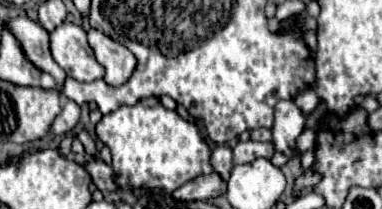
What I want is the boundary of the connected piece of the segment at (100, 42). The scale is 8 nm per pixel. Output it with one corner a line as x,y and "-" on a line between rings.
89,29
87,37
99,65
105,69
105,83
109,83
111,87
121,87
137,67
135,55
127,47
97,29

